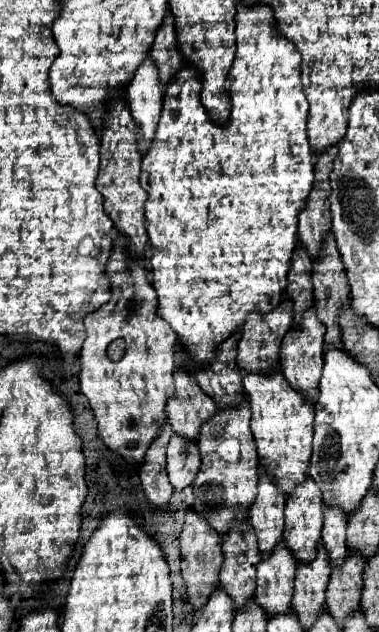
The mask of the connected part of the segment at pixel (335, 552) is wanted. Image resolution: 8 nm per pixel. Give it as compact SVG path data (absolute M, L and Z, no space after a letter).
M324 510L324 528L322 528L322 542L328 550L328 558L332 564L338 564L346 554L346 520L340 510Z

